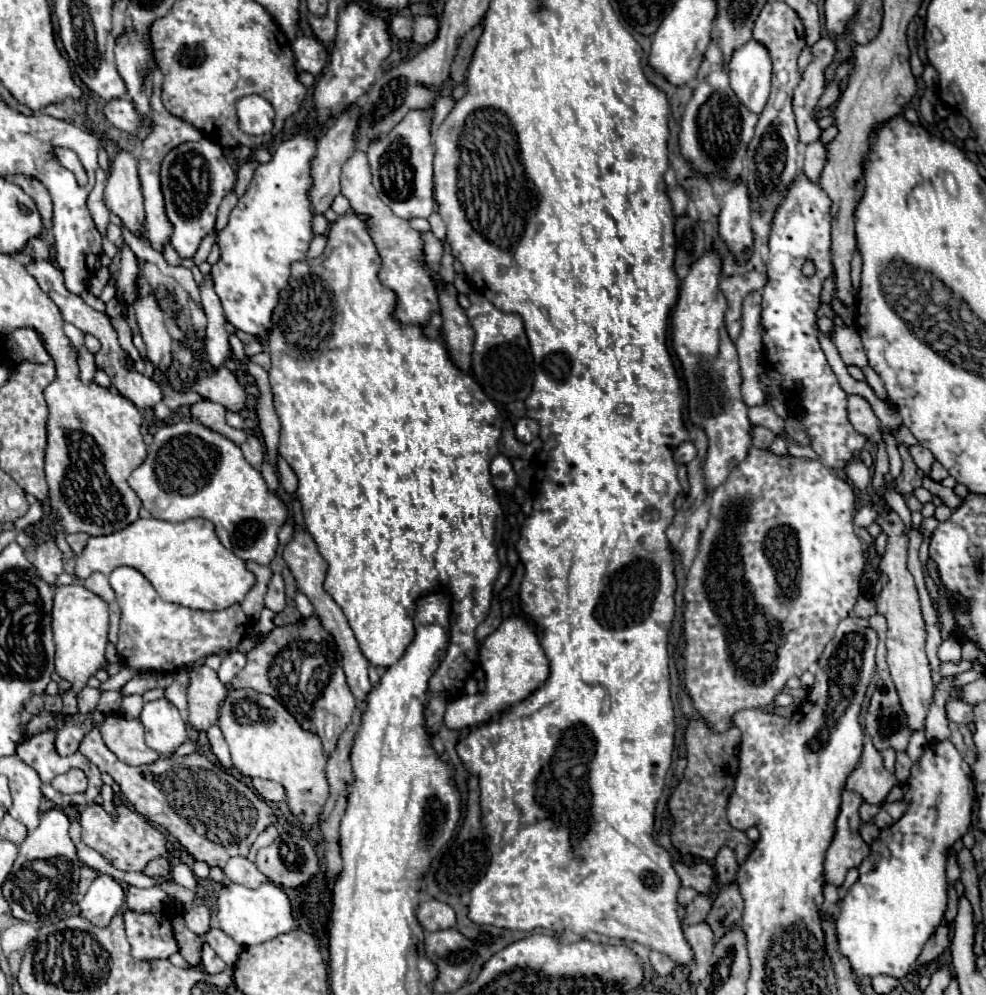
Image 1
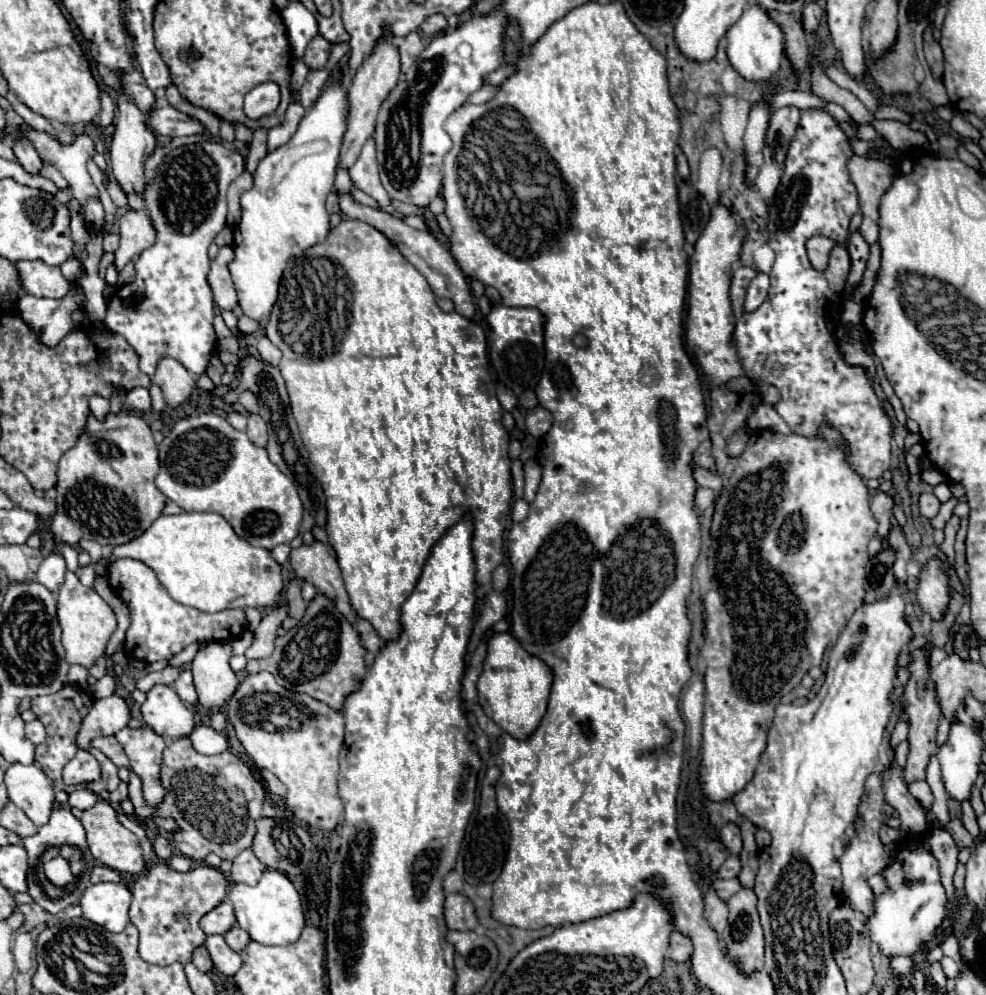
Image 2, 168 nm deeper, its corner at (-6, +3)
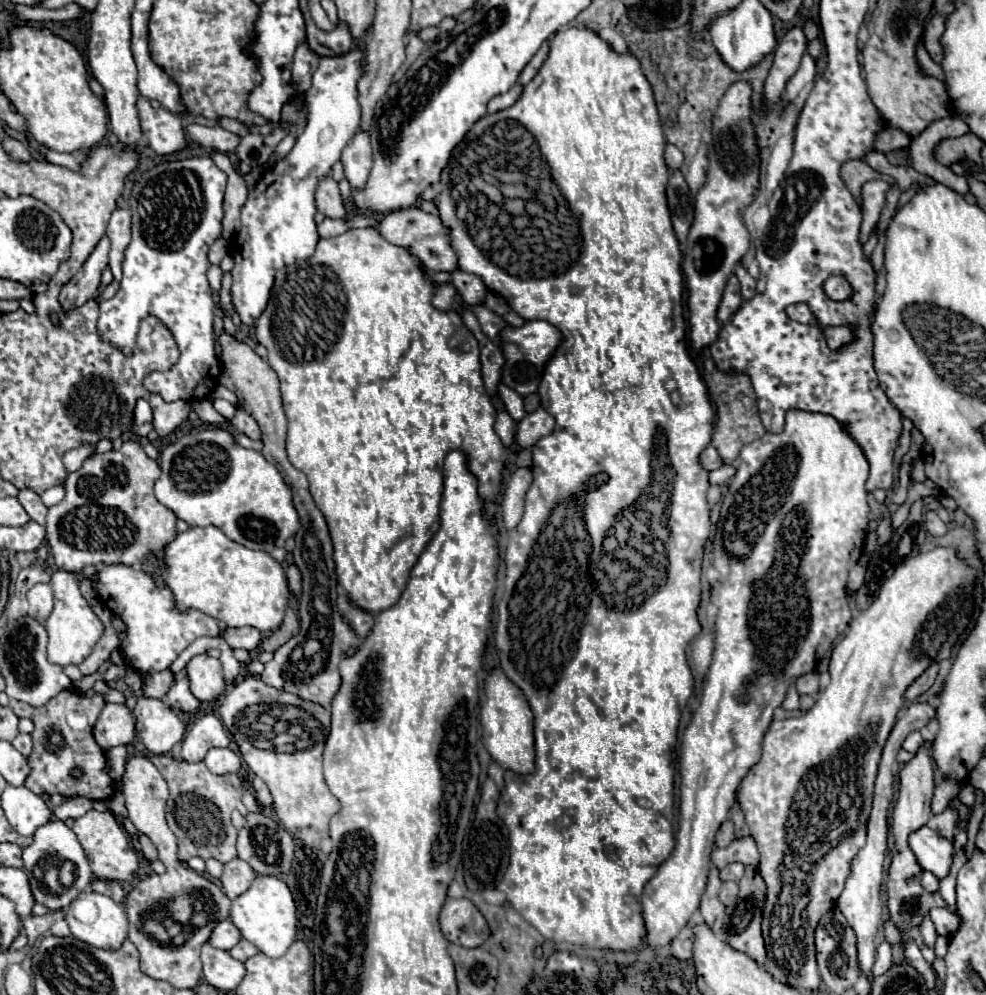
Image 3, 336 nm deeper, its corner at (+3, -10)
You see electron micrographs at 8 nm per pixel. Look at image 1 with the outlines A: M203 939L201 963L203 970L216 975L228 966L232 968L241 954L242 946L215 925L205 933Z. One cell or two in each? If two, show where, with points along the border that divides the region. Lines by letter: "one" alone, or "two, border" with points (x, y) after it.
A: two, border (204, 943), (206, 942), (227, 966)

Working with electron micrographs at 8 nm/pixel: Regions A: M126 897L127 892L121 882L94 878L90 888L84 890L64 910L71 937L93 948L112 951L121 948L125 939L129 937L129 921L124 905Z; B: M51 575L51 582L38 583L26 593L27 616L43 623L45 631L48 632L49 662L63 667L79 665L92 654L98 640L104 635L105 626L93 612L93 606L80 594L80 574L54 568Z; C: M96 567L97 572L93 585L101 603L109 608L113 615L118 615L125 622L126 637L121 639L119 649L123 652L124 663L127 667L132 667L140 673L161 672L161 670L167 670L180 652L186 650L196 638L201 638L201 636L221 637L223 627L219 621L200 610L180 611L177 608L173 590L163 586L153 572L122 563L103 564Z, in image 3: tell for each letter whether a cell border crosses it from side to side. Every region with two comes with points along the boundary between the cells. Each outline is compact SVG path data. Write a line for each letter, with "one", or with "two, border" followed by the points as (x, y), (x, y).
A: two, border (90, 889), (109, 895), (118, 903), (123, 904)
B: two, border (49, 582), (52, 591), (52, 606), (47, 617), (42, 622)
C: one

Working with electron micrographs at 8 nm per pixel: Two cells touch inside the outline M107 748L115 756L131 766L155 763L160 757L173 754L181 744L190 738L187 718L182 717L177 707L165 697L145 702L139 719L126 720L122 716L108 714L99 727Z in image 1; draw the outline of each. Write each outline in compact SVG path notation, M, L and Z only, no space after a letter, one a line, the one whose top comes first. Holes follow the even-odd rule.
M165 697L145 702L139 720L147 746L156 750L160 757L173 754L190 738L187 718Z
M108 714L99 730L107 748L125 764L142 766L160 759L160 754L147 746L139 719L126 720L125 717Z

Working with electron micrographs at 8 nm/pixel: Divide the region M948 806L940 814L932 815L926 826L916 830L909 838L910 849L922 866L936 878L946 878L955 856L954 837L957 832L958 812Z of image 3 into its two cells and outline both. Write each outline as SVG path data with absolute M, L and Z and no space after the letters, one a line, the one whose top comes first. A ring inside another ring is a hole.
M948 806L940 814L932 815L927 826L944 838L953 839L958 829L958 812L956 811L954 806Z
M926 825L913 832L909 846L923 871L931 872L938 879L948 876L956 853L954 838L944 838Z

